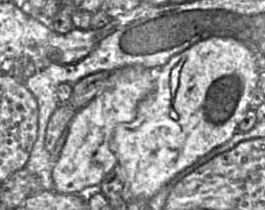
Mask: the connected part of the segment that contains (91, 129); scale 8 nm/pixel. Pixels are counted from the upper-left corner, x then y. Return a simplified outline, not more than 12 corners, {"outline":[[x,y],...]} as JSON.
{"outline":[[142,66],[111,71],[79,109],[52,169],[54,191],[81,194],[118,164],[115,128],[155,87]]}

